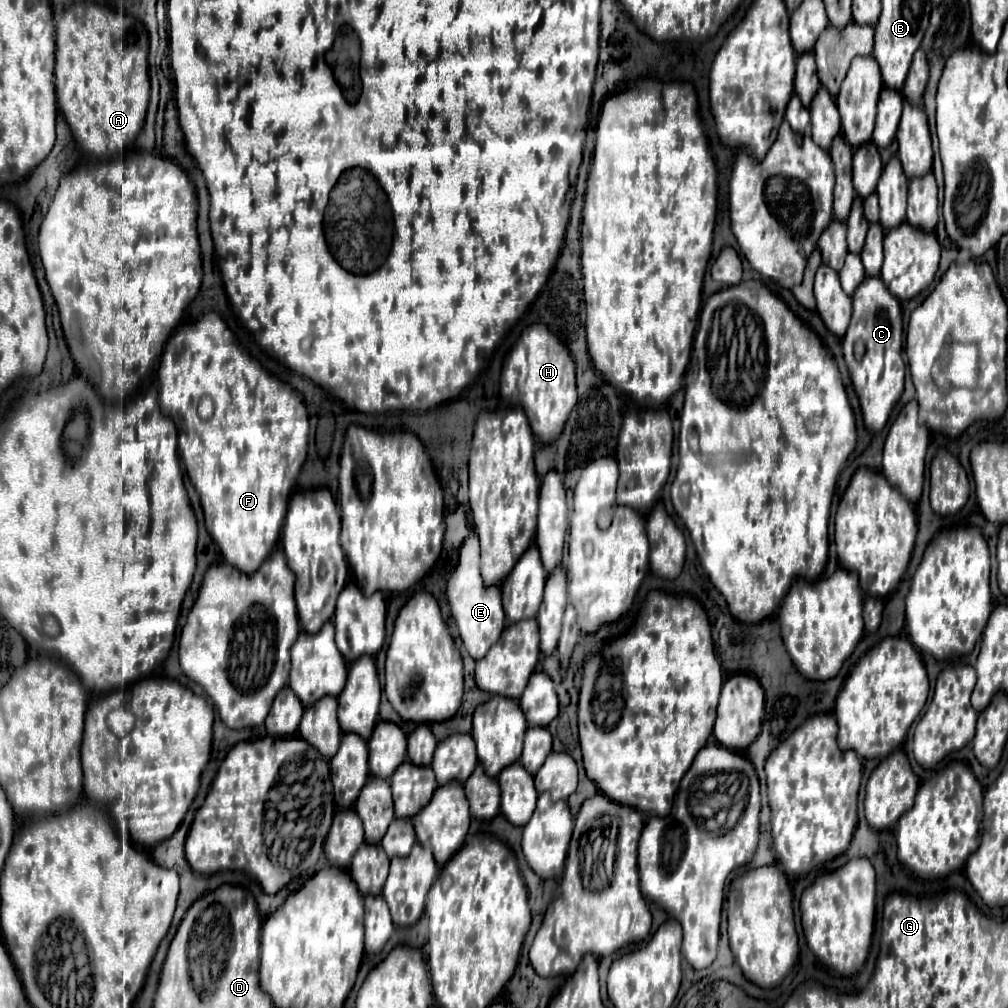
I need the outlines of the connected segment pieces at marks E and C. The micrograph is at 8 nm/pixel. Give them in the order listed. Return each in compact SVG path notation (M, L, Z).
M470 533L458 551L458 563L446 581L446 601L450 605L450 615L458 627L460 639L472 659L482 659L488 649L500 639L506 625L506 615L502 607L502 591L498 585L484 585L478 569L478 539Z
M866 277L854 291L852 321L842 337L844 359L860 397L864 423L870 431L880 431L904 391L906 365L902 361L902 309L900 301L888 295L880 277Z

